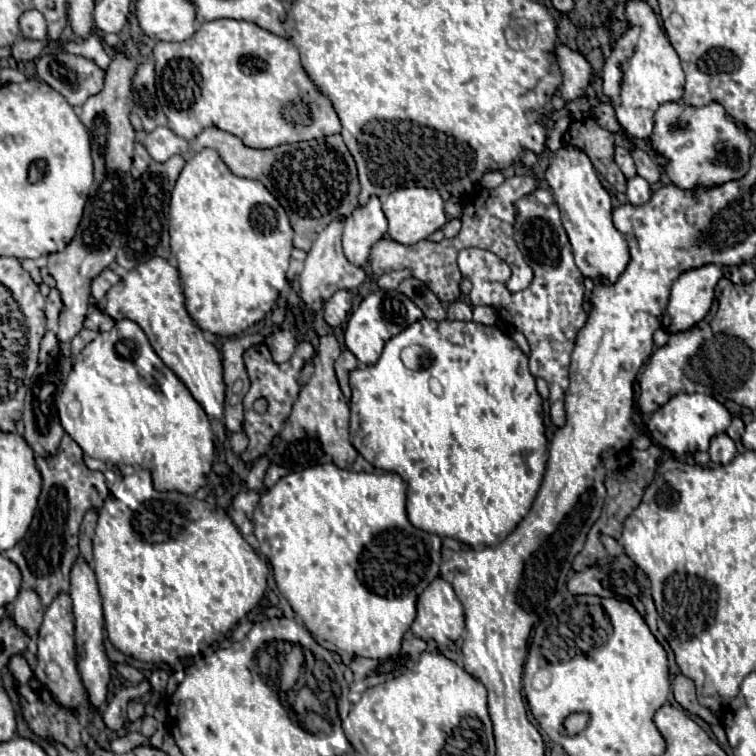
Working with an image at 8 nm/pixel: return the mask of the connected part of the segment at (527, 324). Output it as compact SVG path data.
M535 188L529 196L517 200L517 216L513 224L513 238L533 268L535 278L531 286L521 292L509 292L505 282L509 280L509 266L499 260L495 254L467 248L459 252L459 270L461 274L471 280L471 304L473 306L491 306L497 308L501 314L511 314L511 324L525 334L531 354L529 354L529 370L535 378L543 378L549 384L549 404L551 404L551 422L555 426L565 424L565 408L563 398L569 386L569 356L575 346L577 330L585 324L587 314L583 310L583 276L573 262L571 244L559 220L559 208L549 190Z

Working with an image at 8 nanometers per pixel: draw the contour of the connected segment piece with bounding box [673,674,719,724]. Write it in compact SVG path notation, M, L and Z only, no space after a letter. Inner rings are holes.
M679 674L679 676L673 680L673 694L675 694L675 700L677 700L687 712L701 716L701 718L703 718L705 722L709 722L709 724L717 724L717 722L719 722L717 716L715 716L711 710L703 708L703 706L697 702L695 684L693 684L691 678Z

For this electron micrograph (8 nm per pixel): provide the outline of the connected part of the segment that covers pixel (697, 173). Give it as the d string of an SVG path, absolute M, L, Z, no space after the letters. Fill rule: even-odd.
M665 102L653 114L653 132L649 136L651 150L667 158L665 174L679 188L695 186L719 186L729 180L739 180L749 170L751 160L751 140L737 128L737 124L727 116L719 102L709 102L701 108L681 106L677 102ZM671 124L679 124L679 130L671 130ZM725 152L735 152L735 162L731 162Z

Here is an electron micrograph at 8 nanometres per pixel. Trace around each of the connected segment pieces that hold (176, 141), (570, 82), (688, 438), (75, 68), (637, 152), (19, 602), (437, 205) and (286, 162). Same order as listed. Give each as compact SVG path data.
M161 126L161 128L155 128L153 132L147 132L145 148L151 154L151 158L155 158L157 162L165 162L175 154L179 154L179 156L189 154L189 142L185 138L177 136L167 126Z
M561 42L555 48L555 56L559 60L559 68L561 68L561 74L563 74L563 82L559 86L563 100L569 102L569 100L583 96L585 88L593 80L591 64L579 52L571 50L569 46L565 46Z
M677 394L659 408L647 422L647 430L651 432L651 438L661 446L667 448L673 454L687 454L695 450L707 450L709 440L717 436L721 430L717 428L717 418L713 414L725 414L721 412L725 406L721 406L715 398L705 394Z
M49 52L37 60L37 76L65 96L71 106L81 106L103 88L105 72L83 56Z
M635 144L635 146L631 148L631 156L633 156L633 160L635 160L637 174L639 174L641 178L645 178L649 184L653 184L653 182L659 180L661 168L659 168L659 164L655 162L655 158L653 158L645 148L641 148L639 144Z
M21 588L17 600L13 602L13 620L19 628L27 630L31 636L39 632L43 620L43 604L37 592L29 592L29 588Z
M419 186L399 188L391 192L383 202L383 212L389 222L387 234L401 244L415 244L419 240L425 240L447 222L445 210L443 210L443 198L439 196L439 192L429 188L419 188Z
M205 128L193 142L191 150L213 148L219 152L227 168L241 178L259 180L285 208L291 228L295 232L293 246L309 250L331 220L347 218L359 204L357 196L361 192L357 180L357 168L351 152L347 150L341 134L333 134L319 140L281 144L271 150L255 150L245 146L237 136L223 132L219 128Z

